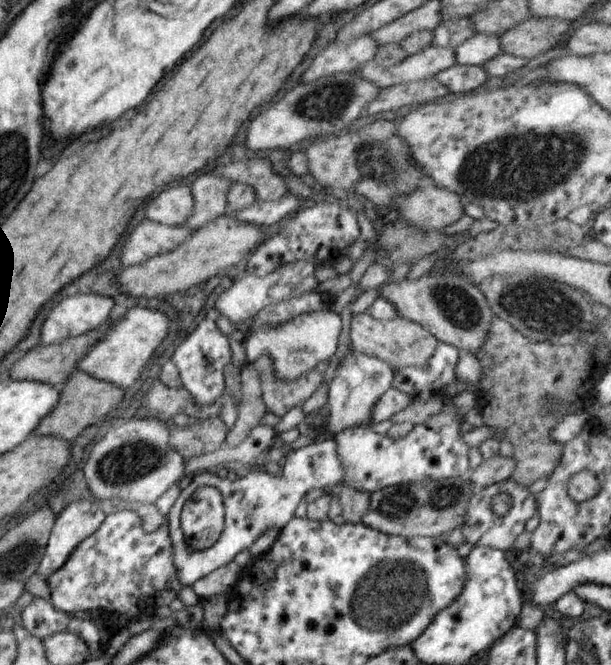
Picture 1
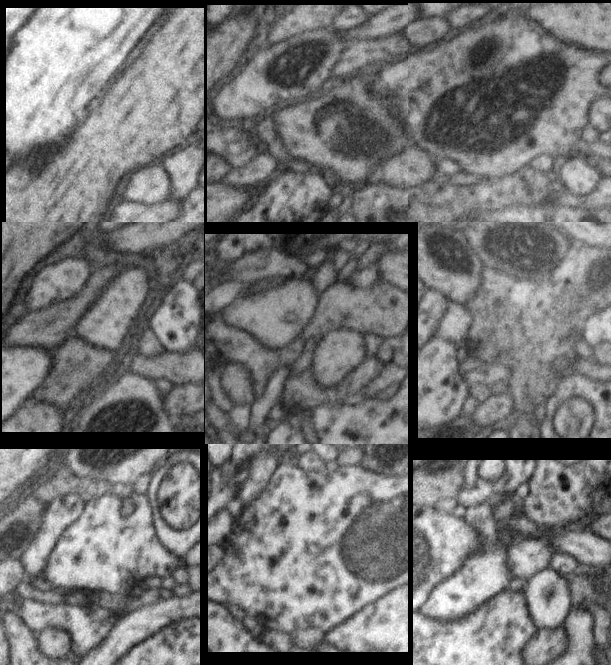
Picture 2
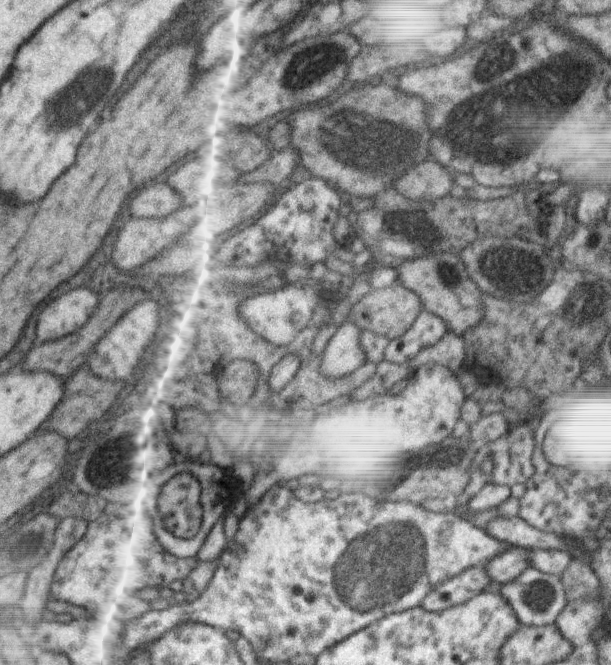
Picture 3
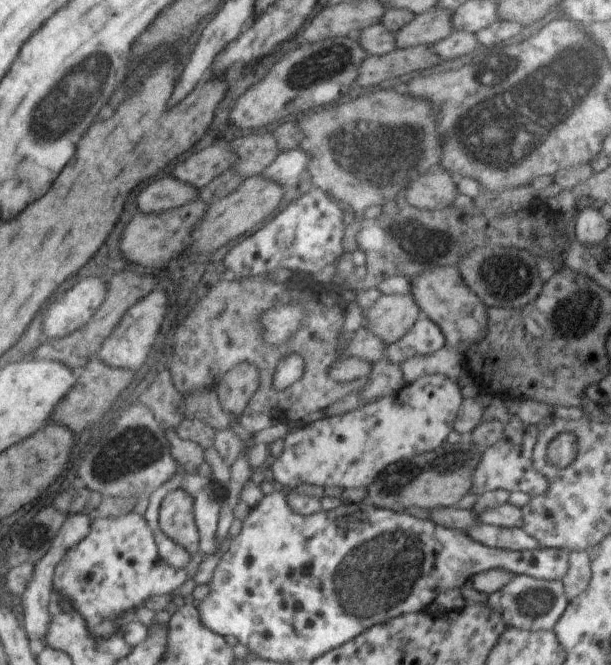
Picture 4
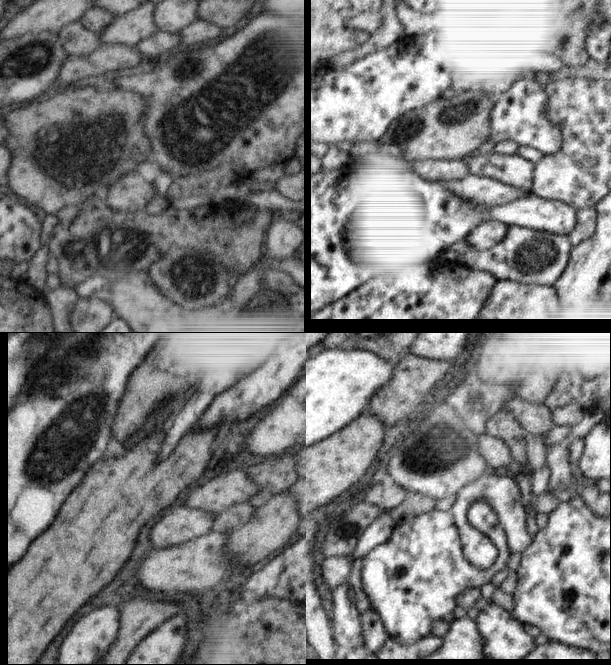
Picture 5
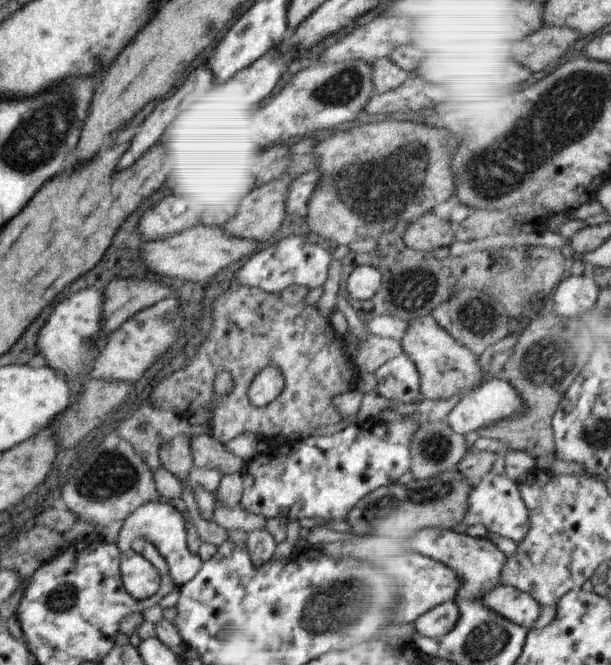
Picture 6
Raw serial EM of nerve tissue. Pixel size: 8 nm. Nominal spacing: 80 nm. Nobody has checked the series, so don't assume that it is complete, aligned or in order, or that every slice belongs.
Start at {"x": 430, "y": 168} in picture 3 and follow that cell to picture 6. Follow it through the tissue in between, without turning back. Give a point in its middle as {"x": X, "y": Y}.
{"x": 428, "y": 233}

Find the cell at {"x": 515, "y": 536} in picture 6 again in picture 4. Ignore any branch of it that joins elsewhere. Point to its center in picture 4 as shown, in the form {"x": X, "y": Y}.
{"x": 508, "y": 465}

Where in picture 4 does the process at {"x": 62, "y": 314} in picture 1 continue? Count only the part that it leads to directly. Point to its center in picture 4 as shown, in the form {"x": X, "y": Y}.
{"x": 79, "y": 305}

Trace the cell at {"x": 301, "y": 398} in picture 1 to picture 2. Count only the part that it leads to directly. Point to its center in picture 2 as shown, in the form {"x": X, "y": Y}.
{"x": 221, "y": 344}

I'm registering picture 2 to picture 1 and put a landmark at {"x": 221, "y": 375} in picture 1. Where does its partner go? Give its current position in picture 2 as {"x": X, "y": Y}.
{"x": 199, "y": 331}

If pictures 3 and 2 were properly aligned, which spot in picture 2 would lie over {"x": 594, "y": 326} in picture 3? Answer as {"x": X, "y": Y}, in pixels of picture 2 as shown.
{"x": 600, "y": 302}

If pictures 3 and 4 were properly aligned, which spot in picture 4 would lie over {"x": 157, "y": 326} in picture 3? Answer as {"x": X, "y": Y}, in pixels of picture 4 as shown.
{"x": 157, "y": 319}

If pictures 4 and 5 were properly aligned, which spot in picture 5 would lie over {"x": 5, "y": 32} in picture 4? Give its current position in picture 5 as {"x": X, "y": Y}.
{"x": 12, "y": 363}

